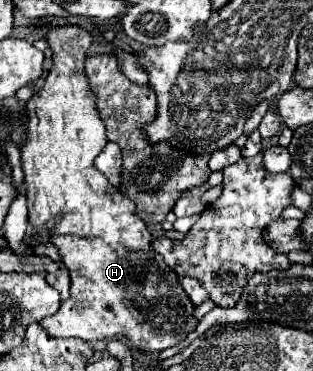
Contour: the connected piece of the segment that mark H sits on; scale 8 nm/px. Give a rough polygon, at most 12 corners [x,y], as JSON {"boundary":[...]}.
{"boundary":[[79,25],[27,101],[29,223],[51,217],[61,339],[147,353],[197,327],[105,149]]}

